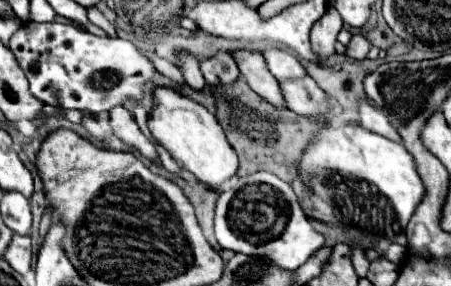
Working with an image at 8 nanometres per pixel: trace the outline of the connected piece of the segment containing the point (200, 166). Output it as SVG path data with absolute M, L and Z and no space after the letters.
M156 89L154 109L148 115L148 129L154 141L164 147L184 171L192 173L208 189L220 191L224 181L238 175L238 153L228 143L218 119L196 101L182 97L172 89Z

